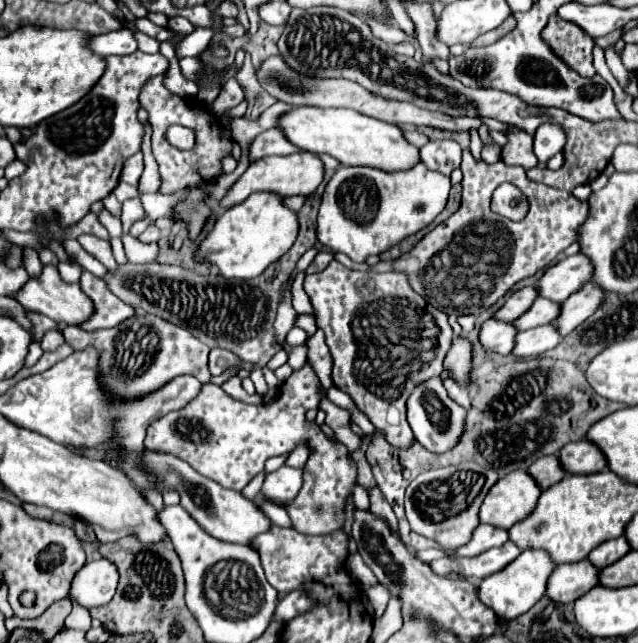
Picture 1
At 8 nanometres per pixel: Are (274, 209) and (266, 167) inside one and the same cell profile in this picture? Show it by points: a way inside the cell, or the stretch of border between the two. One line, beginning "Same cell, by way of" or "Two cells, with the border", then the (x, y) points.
Two cells, with the border (227, 209), (240, 204), (255, 192), (276, 192), (284, 197)

